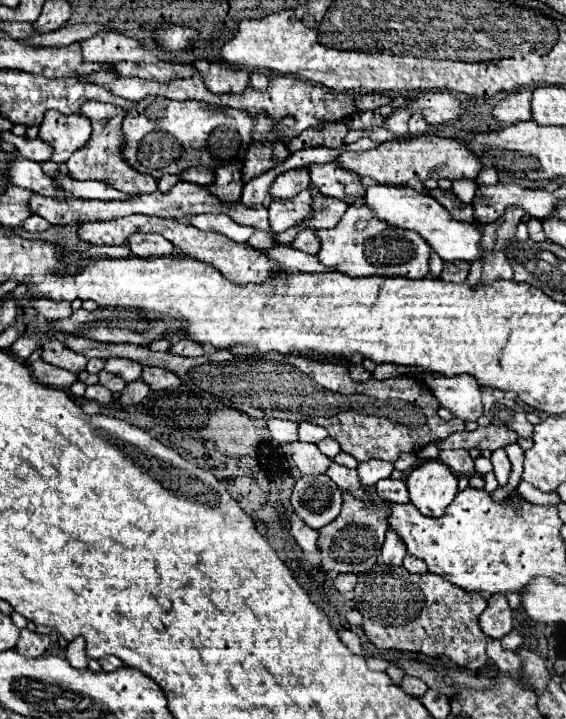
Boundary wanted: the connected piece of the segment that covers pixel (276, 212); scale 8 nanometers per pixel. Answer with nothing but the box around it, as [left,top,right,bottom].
[268,190,312,232]

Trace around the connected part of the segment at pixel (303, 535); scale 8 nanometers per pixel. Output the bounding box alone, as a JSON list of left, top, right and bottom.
[290,516,320,552]

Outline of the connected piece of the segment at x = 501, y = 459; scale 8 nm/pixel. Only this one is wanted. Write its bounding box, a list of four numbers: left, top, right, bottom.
[490,450,510,486]

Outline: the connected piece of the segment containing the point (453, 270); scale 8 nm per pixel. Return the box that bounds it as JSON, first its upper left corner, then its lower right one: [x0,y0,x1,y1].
[442,262,470,282]

